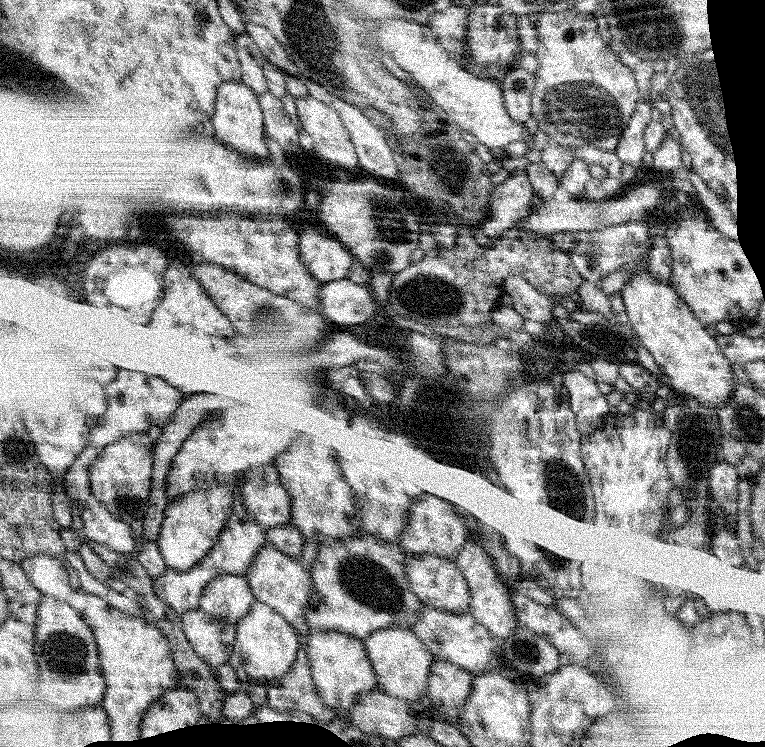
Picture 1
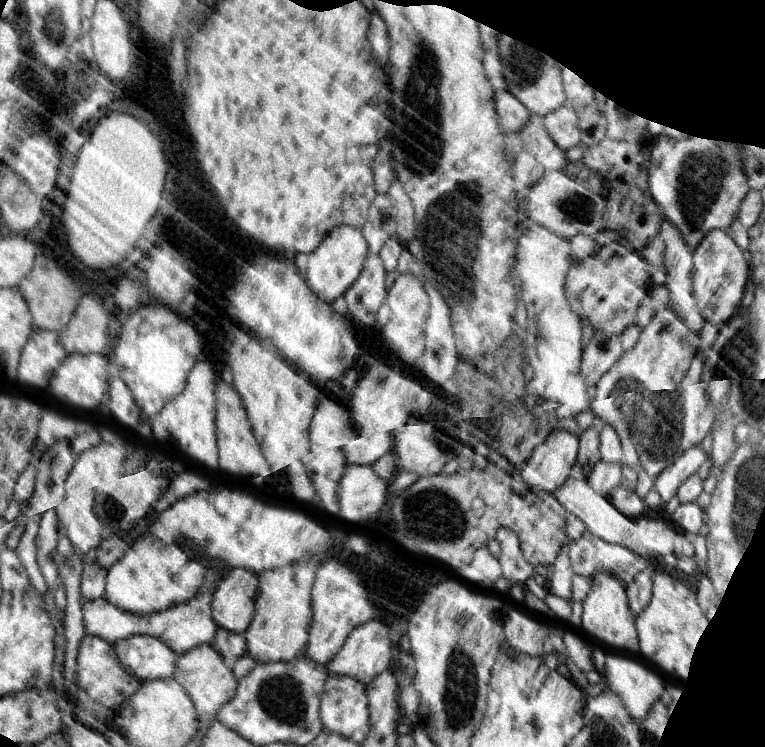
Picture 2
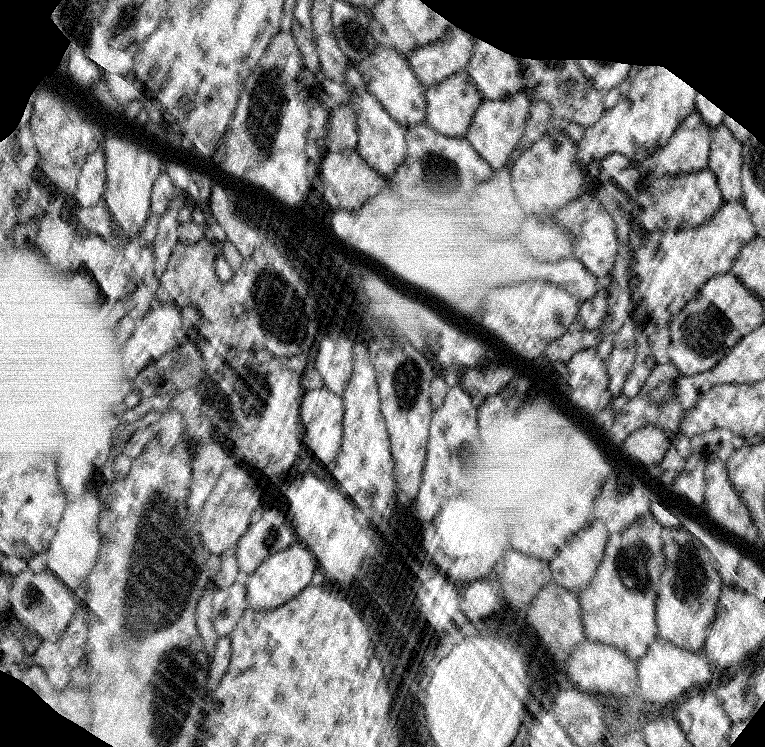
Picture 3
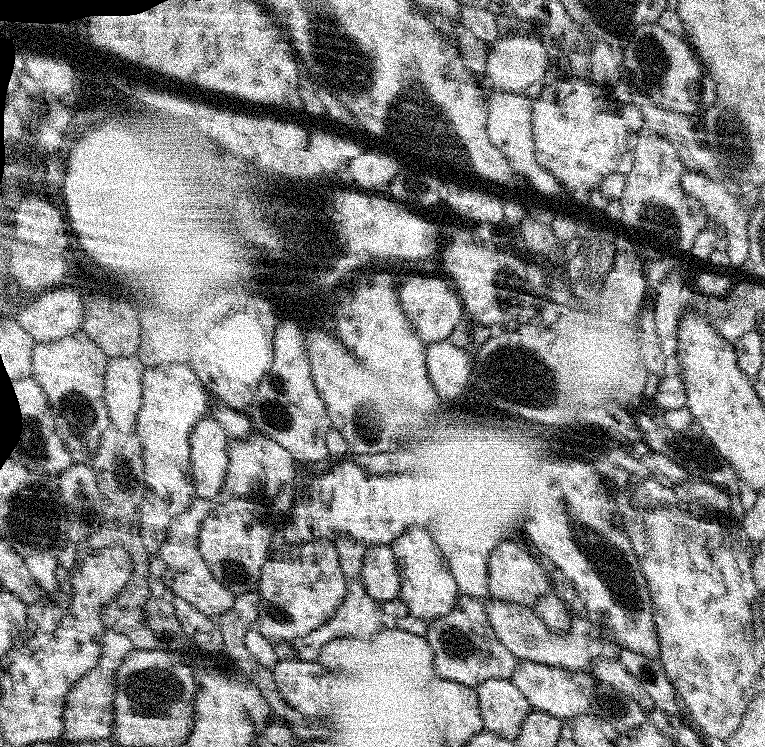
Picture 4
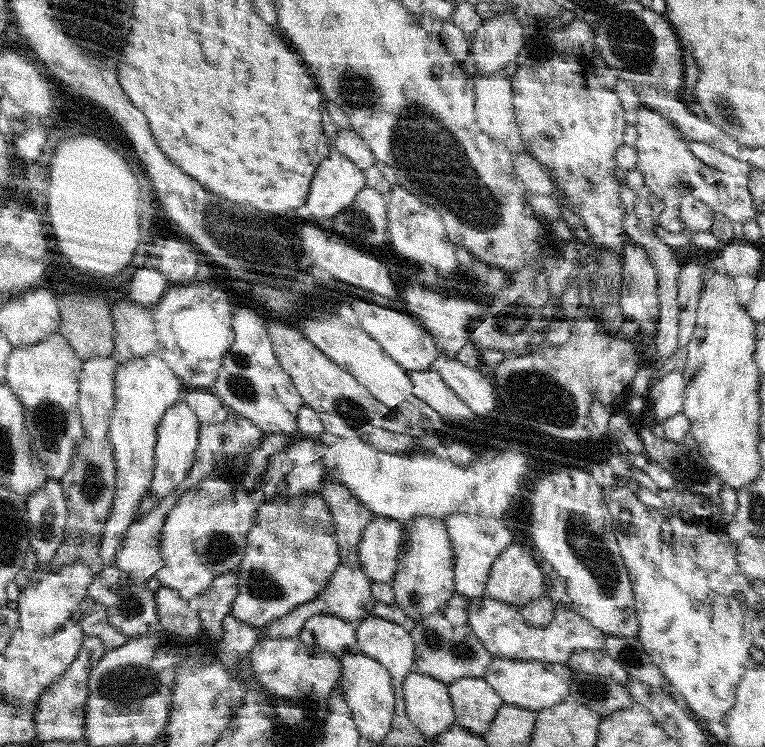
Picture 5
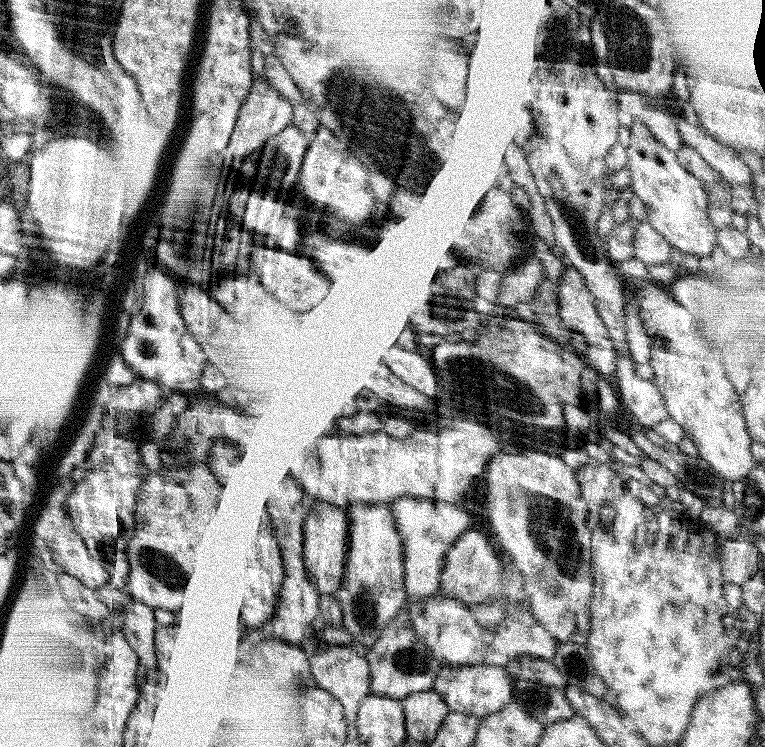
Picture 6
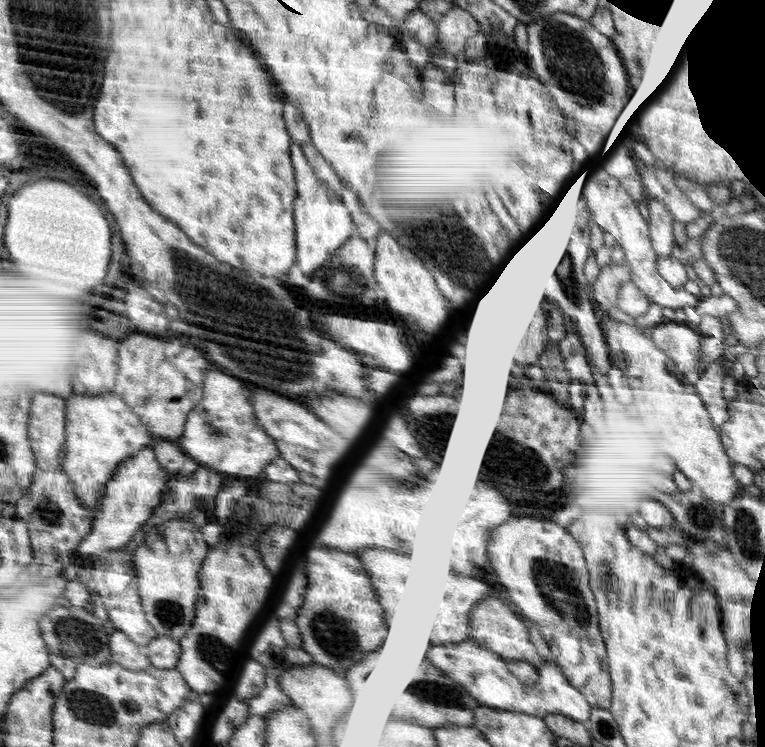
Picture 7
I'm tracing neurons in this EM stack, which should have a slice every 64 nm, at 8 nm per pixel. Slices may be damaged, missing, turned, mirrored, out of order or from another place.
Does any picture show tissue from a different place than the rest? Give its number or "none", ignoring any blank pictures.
none

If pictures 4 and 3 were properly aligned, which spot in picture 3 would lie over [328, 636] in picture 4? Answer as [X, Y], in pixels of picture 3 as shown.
[540, 266]

